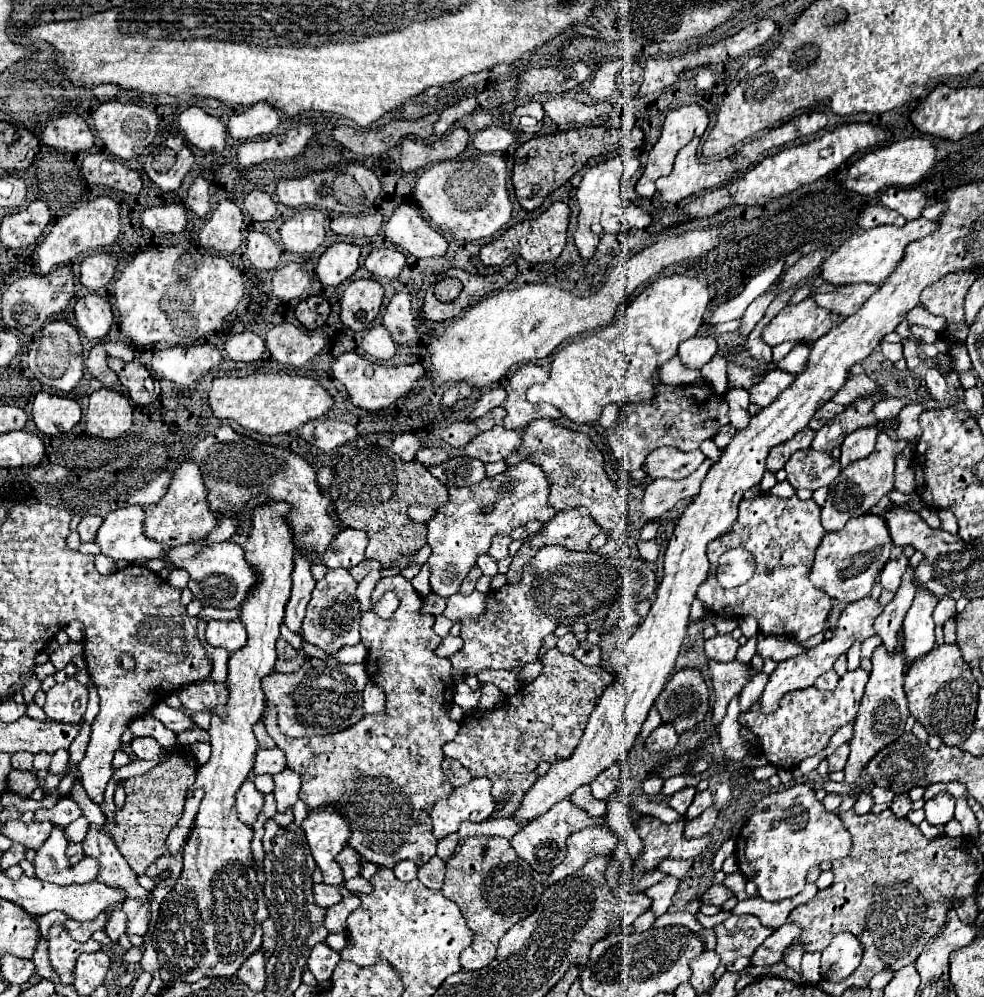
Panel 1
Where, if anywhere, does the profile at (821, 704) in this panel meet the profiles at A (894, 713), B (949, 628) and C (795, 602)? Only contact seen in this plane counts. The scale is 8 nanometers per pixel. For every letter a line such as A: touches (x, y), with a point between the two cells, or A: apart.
A: touches (862, 696)
B: apart
C: apart

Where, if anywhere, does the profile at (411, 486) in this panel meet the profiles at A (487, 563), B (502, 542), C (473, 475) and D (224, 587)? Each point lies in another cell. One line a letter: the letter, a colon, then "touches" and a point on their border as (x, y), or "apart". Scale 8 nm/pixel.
A: apart
B: apart
C: touches (436, 478)
D: apart

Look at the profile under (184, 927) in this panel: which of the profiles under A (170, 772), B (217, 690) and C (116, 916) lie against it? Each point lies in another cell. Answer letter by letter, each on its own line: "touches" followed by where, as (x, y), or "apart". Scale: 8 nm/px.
A: touches (194, 776)
B: touches (225, 703)
C: apart

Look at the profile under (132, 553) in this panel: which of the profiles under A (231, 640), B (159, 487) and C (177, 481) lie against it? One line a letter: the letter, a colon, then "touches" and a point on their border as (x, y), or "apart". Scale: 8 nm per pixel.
A: apart
B: touches (133, 504)
C: touches (147, 535)

